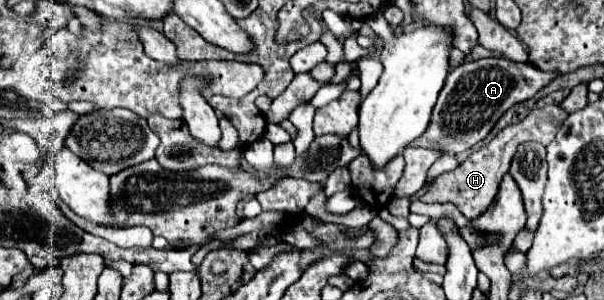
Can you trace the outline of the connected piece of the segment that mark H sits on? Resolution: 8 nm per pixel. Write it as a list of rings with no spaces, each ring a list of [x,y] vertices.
[[[558,106],[534,108],[522,122],[506,126],[504,130],[498,132],[498,136],[494,140],[490,140],[480,150],[472,152],[456,170],[438,176],[434,180],[434,184],[428,188],[428,192],[420,200],[422,202],[452,202],[466,216],[468,222],[476,220],[492,204],[492,200],[494,200],[494,196],[498,192],[498,186],[500,186],[504,174],[510,168],[510,162],[512,162],[512,156],[516,154],[518,144],[528,142],[528,140],[540,142],[544,146],[550,144],[564,120],[566,120],[566,112],[560,110]]]

